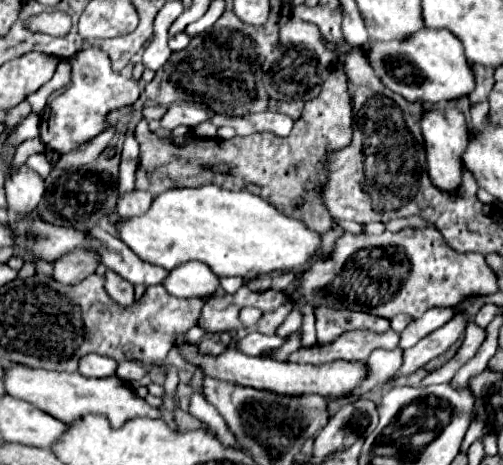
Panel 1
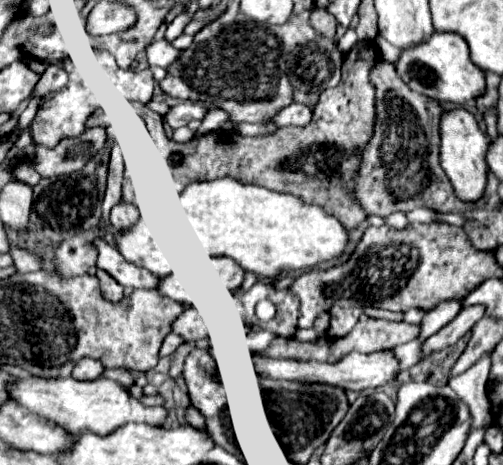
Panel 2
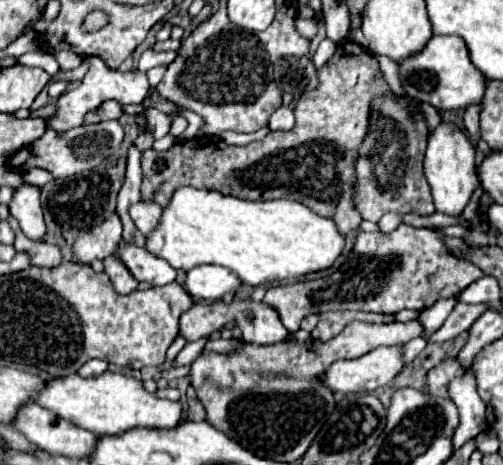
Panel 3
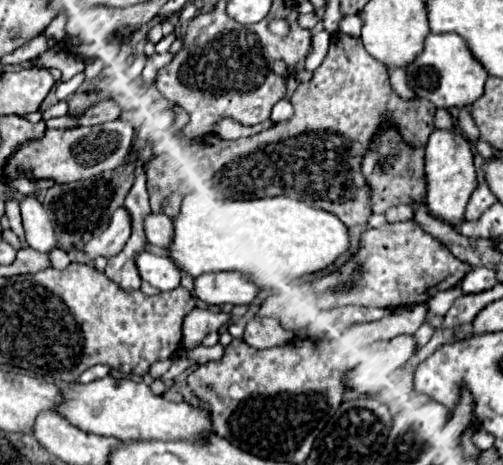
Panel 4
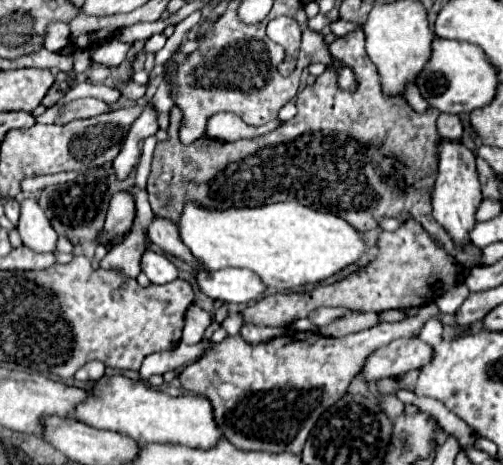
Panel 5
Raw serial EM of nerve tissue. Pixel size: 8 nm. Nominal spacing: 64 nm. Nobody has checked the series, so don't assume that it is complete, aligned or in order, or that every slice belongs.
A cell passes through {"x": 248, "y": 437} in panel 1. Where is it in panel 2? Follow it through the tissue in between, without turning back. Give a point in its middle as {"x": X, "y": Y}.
{"x": 294, "y": 419}

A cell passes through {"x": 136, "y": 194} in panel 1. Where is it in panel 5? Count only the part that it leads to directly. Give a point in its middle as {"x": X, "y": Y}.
{"x": 162, "y": 232}

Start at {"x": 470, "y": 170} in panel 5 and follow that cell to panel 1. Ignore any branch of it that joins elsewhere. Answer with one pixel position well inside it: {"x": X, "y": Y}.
{"x": 445, "y": 130}

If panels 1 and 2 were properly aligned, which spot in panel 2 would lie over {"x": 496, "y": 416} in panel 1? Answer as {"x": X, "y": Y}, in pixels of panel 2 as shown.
{"x": 502, "y": 414}

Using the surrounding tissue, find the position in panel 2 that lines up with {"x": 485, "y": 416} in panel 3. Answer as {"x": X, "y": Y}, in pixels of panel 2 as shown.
{"x": 491, "y": 414}

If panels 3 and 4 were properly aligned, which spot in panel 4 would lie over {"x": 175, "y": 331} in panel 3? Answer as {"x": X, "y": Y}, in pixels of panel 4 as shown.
{"x": 178, "y": 335}

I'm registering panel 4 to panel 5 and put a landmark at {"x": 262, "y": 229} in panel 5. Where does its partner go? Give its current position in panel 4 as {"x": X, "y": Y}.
{"x": 258, "y": 225}

